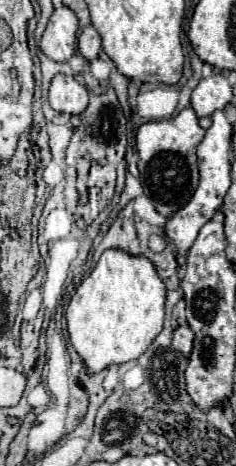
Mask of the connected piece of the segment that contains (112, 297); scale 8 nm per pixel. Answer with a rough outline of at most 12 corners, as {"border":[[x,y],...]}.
{"border":[[101,254],[65,312],[89,374],[135,360],[163,328],[149,258]]}

